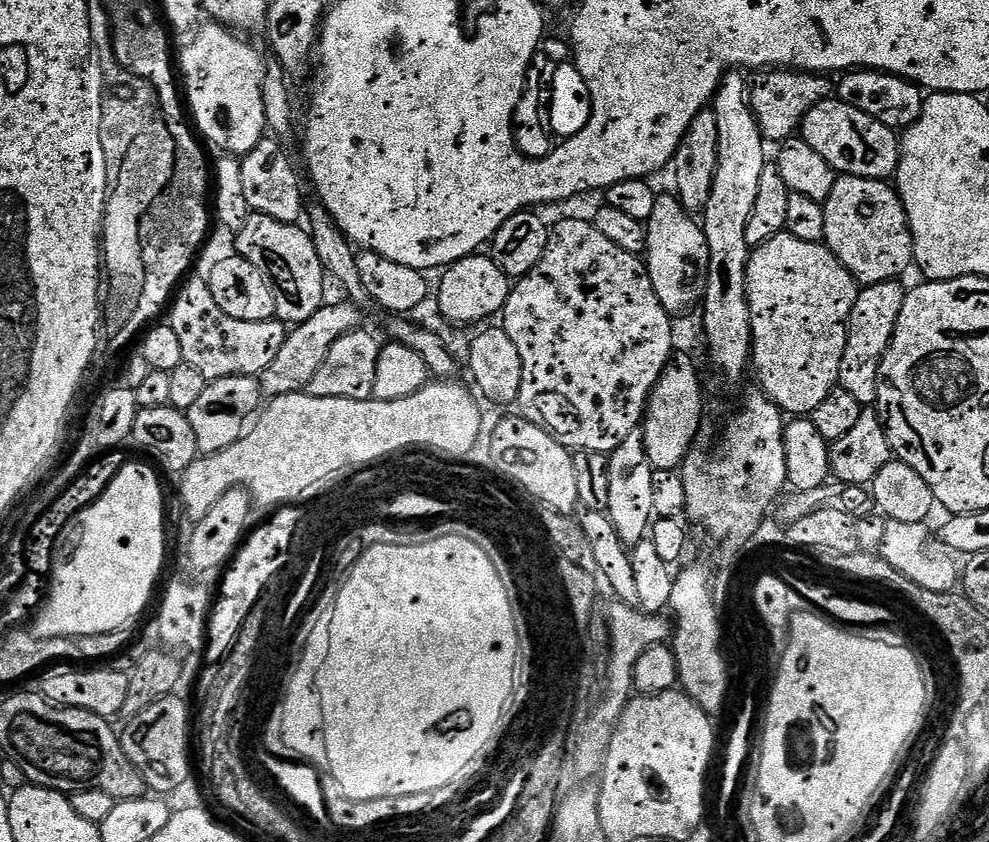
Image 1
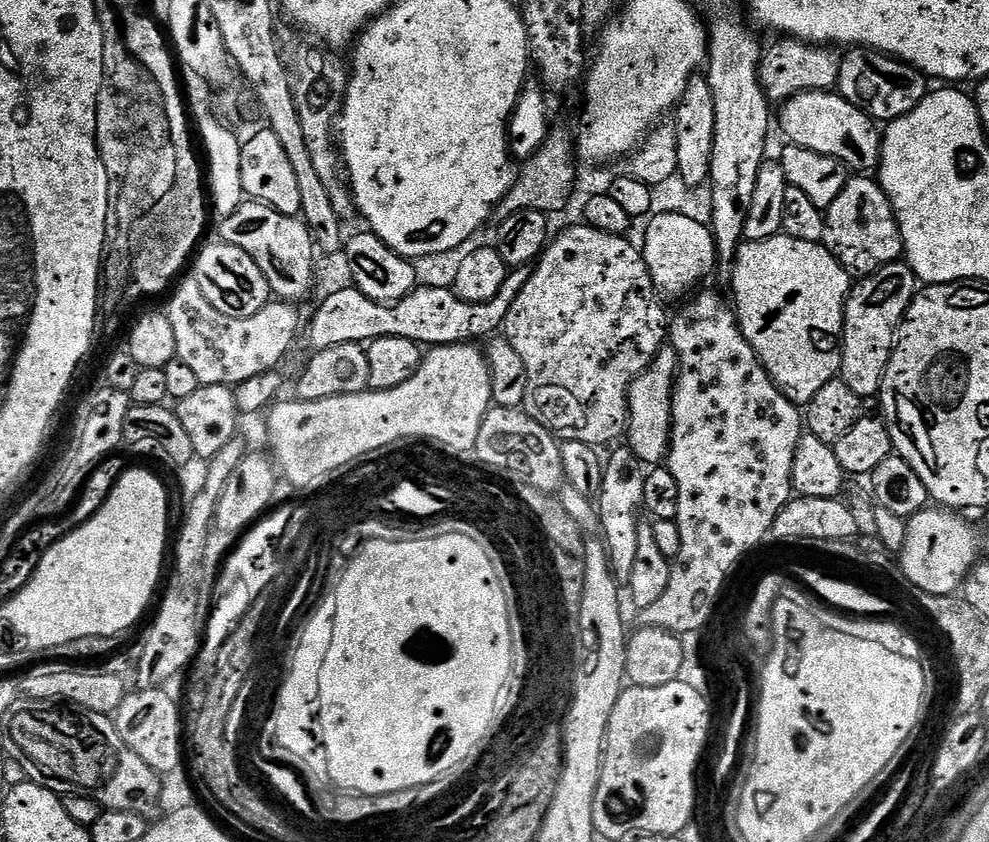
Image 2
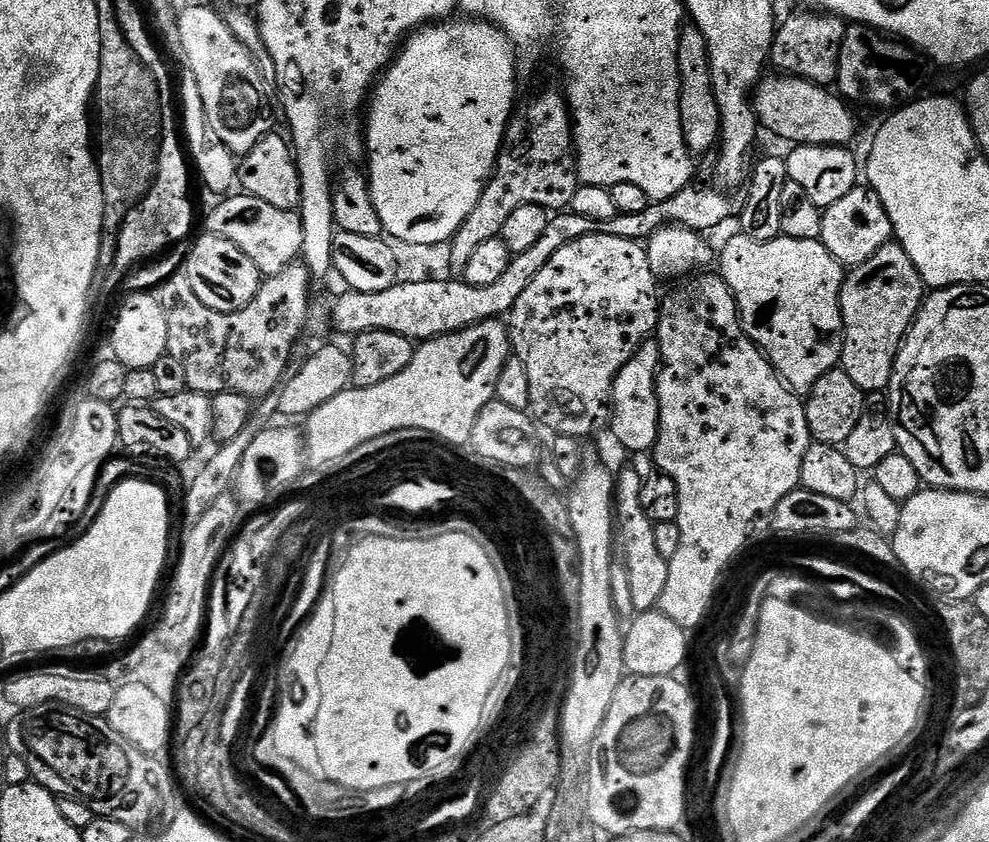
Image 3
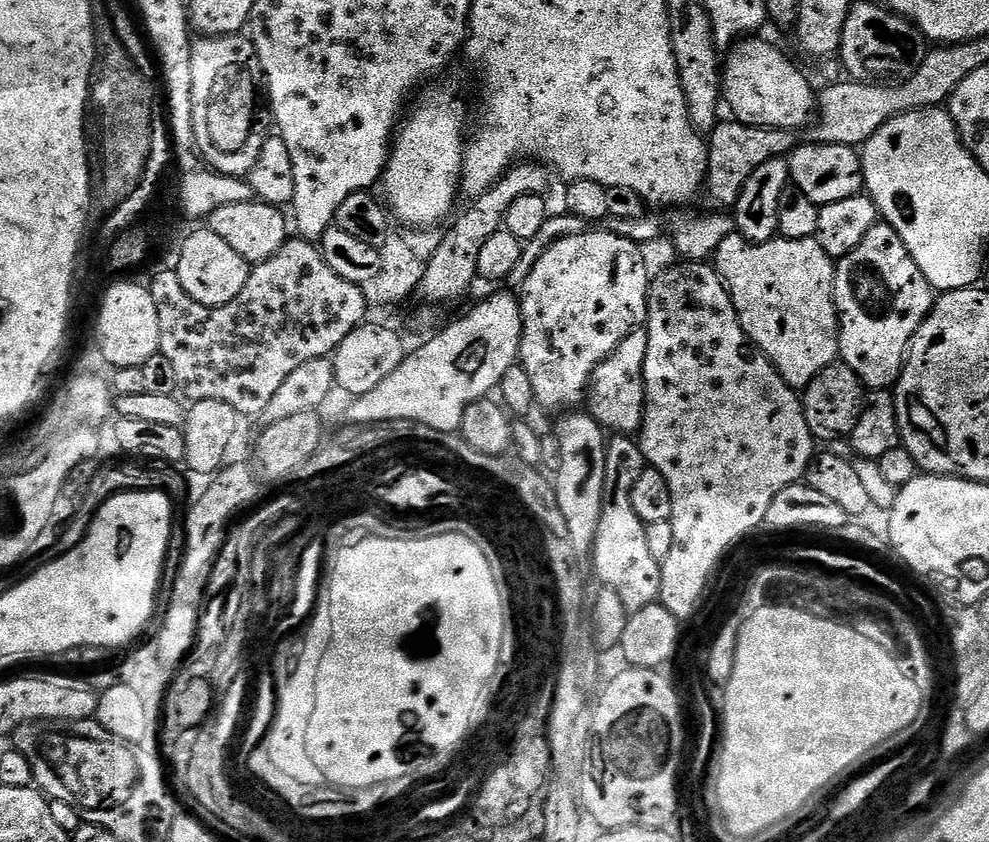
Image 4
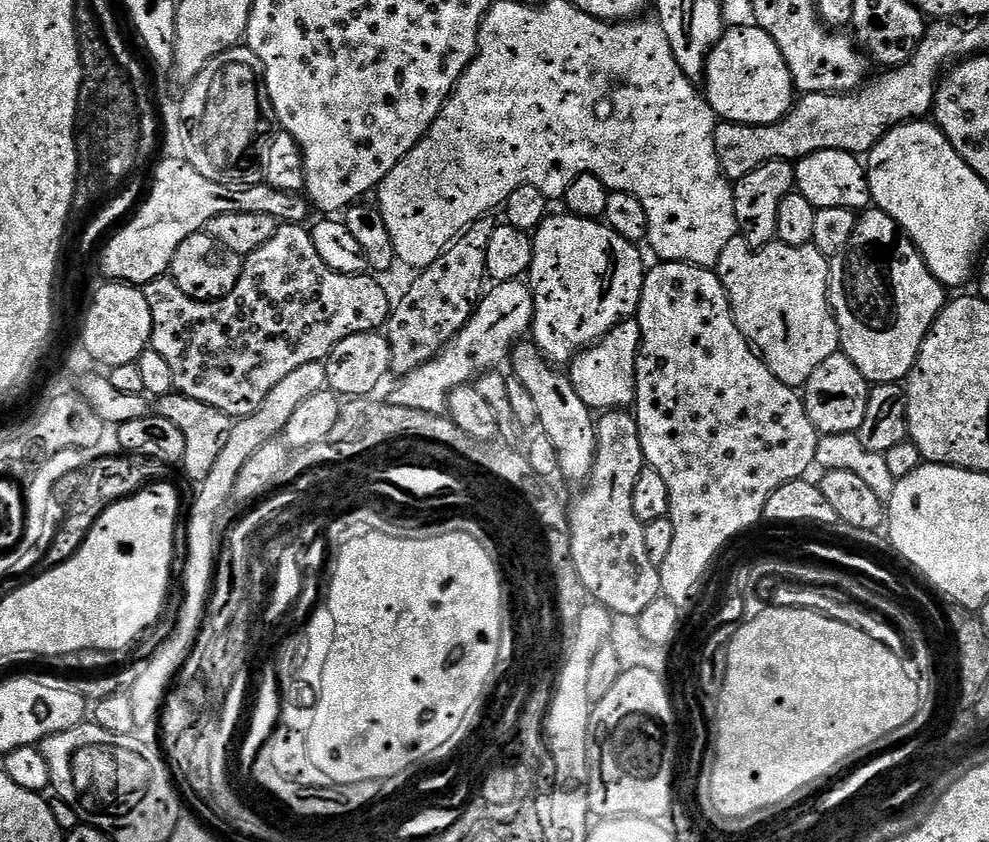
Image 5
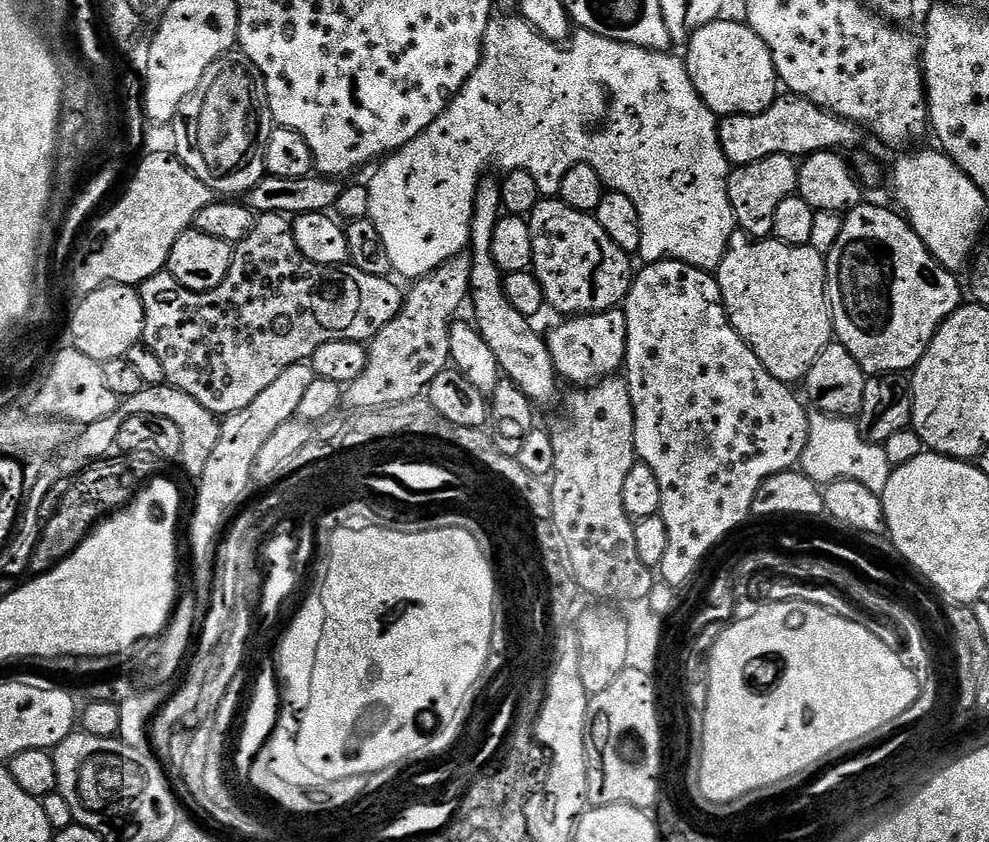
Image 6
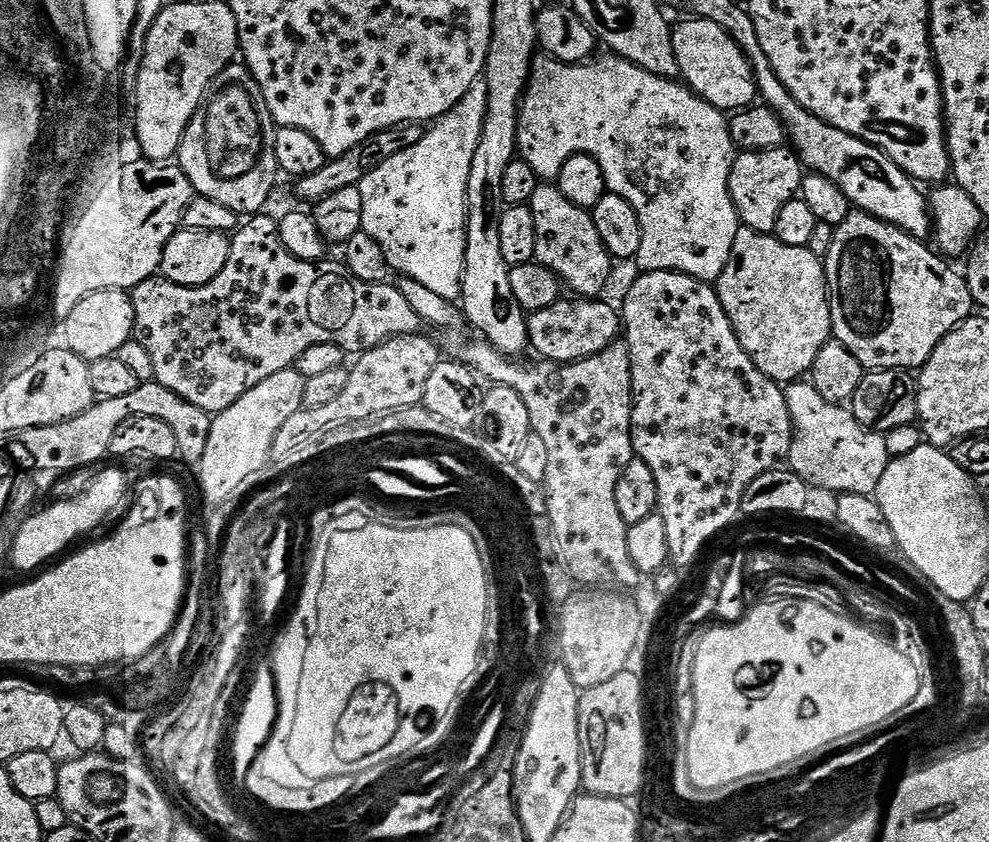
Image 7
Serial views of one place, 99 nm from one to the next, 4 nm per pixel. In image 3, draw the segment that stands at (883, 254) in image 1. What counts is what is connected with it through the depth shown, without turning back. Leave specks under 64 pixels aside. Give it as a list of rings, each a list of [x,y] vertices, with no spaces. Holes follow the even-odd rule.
[[[857,186],[850,190],[850,194],[846,194],[846,198],[838,198],[834,206],[823,209],[823,214],[819,241],[842,265],[855,266],[866,262],[893,239],[892,223],[886,214],[886,206],[882,206],[882,198],[878,198],[873,188]]]

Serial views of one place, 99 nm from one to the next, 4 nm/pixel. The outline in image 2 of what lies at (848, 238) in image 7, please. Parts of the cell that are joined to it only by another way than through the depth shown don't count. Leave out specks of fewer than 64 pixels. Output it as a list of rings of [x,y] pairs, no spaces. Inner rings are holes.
[[[897,262],[882,266],[873,276],[863,277],[848,294],[848,302],[844,305],[844,339],[842,341],[842,366],[840,376],[844,384],[854,390],[861,398],[875,397],[880,390],[880,383],[884,380],[884,372],[892,357],[892,350],[896,347],[898,333],[912,299],[916,297],[918,281],[912,273],[912,268],[907,262]]]

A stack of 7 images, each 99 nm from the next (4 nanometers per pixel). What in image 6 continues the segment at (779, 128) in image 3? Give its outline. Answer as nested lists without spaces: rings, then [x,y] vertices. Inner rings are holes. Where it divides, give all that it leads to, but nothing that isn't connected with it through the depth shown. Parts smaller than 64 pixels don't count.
[[[721,18],[702,26],[688,39],[686,67],[704,105],[717,117],[762,114],[775,102],[778,95],[778,77],[774,58],[746,22]]]

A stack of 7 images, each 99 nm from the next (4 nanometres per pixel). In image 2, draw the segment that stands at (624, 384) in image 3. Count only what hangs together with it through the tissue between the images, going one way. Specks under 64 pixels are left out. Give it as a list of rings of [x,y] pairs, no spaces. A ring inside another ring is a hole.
[[[665,346],[647,370],[634,378],[628,391],[626,444],[645,466],[663,465],[668,454],[668,443],[672,441],[672,388],[676,384],[677,367],[675,348]]]

